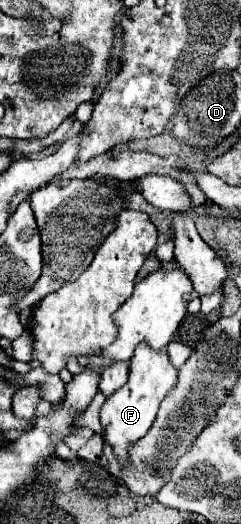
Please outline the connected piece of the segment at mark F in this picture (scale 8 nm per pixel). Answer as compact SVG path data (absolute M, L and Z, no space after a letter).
M139 343L135 355L131 359L131 371L127 383L117 389L111 397L107 397L105 405L101 407L101 425L103 425L103 439L113 445L115 455L123 463L127 459L127 449L137 439L141 439L149 427L153 425L161 401L169 395L169 391L177 385L177 369L173 367L167 351L153 351L147 343Z

